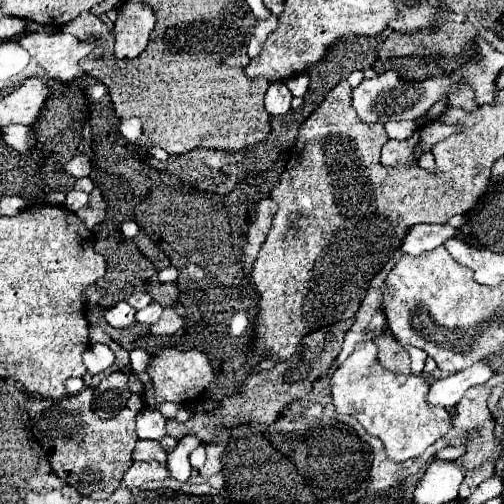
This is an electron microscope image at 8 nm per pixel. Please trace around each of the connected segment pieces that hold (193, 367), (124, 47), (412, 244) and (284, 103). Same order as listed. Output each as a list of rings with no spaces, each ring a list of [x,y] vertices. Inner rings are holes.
[[[164,347],[156,355],[150,355],[150,365],[148,365],[146,371],[152,379],[152,387],[154,387],[154,395],[156,395],[158,405],[164,403],[164,401],[192,405],[192,403],[198,401],[202,391],[214,379],[214,371],[212,371],[212,365],[210,365],[208,357],[198,349],[178,351],[174,347]]]
[[[124,3],[120,7],[120,15],[116,19],[116,51],[120,51],[122,59],[138,57],[150,37],[150,29],[154,29],[154,13],[142,3]]]
[[[412,225],[400,245],[400,251],[406,255],[420,255],[424,251],[436,249],[438,245],[442,245],[448,237],[454,237],[456,229],[452,229],[450,225]]]
[[[276,81],[276,83],[272,83],[272,85],[268,87],[268,91],[266,91],[266,111],[268,111],[272,117],[278,117],[278,115],[288,113],[290,101],[292,101],[292,95],[290,95],[290,91],[286,89],[284,83]]]

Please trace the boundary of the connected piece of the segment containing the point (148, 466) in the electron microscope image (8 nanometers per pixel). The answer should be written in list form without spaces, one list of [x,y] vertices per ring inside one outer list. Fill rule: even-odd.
[[[134,461],[124,475],[124,485],[140,487],[146,481],[160,481],[164,477],[168,477],[166,469],[162,469],[158,461]]]

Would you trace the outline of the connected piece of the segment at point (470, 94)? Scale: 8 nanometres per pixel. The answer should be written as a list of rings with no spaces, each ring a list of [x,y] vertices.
[[[464,85],[464,87],[460,87],[460,89],[454,89],[448,99],[450,99],[450,101],[448,101],[450,107],[462,107],[466,113],[472,113],[472,111],[480,109],[480,105],[476,103],[474,89],[468,87],[468,85]]]

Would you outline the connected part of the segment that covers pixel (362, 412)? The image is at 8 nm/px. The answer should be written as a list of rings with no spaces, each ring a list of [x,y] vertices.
[[[372,339],[360,341],[352,355],[338,367],[330,379],[330,395],[338,413],[356,417],[364,429],[384,441],[386,453],[394,461],[418,457],[440,435],[450,429],[450,415],[446,409],[432,409],[426,405],[428,383],[416,375],[394,375],[378,361],[378,347]]]

